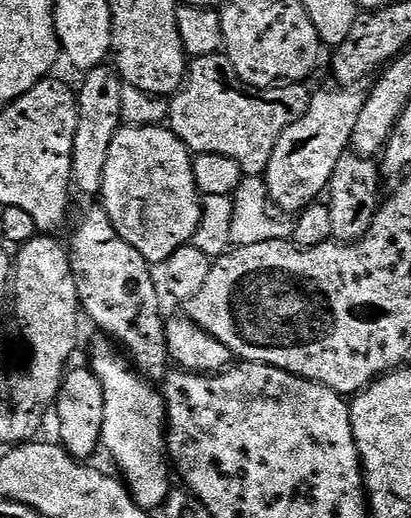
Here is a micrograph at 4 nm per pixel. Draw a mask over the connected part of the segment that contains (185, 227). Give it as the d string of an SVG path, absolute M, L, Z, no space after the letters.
M123 126L112 138L108 162L104 165L100 204L106 209L116 234L120 234L128 246L136 246L136 250L144 254L151 266L165 265L173 252L191 243L203 219L203 197L197 188L196 178L193 177L194 159L189 146L180 142L180 138L176 138L176 134L166 126Z

